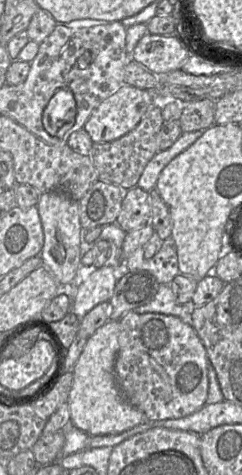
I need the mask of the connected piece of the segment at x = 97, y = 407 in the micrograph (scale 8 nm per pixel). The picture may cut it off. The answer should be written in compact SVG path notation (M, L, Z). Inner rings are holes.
M109 320L88 339L73 370L73 386L68 397L71 423L93 435L115 435L147 421L145 415L123 397L115 378L114 364L119 350L119 321Z

